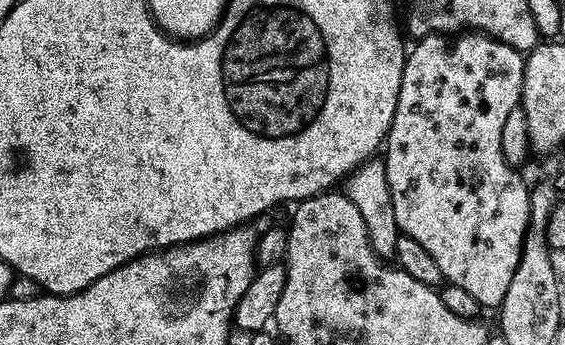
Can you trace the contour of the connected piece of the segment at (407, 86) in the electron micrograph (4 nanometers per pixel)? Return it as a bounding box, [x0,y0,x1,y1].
[382,31,530,307]

